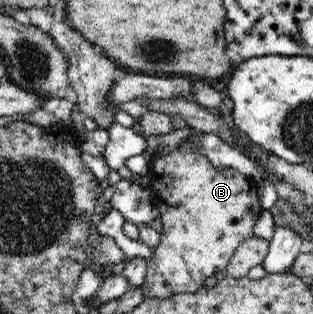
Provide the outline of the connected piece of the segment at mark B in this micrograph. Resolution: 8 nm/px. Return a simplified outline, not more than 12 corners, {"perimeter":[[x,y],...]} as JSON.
{"perimeter":[[181,146],[153,156],[160,244],[144,298],[225,270],[264,210],[258,183]]}

